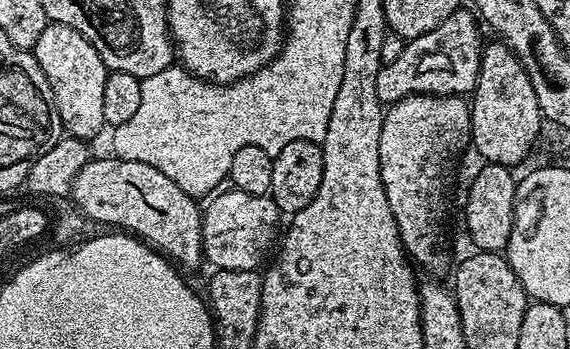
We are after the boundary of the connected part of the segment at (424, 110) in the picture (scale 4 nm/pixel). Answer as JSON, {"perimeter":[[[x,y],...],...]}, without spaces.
{"perimeter":[[[417,93],[408,95],[404,99],[393,102],[385,110],[382,118],[382,130],[380,131],[380,179],[384,183],[384,191],[388,195],[388,207],[392,207],[392,215],[398,224],[398,230],[402,236],[402,245],[405,246],[407,254],[413,259],[413,262],[432,273],[438,273],[450,261],[450,253],[446,250],[446,237],[442,234],[442,225],[438,220],[442,213],[442,196],[446,193],[446,172],[450,169],[450,164],[461,155],[471,144],[470,139],[470,101],[462,95],[440,95],[439,93]]]}

